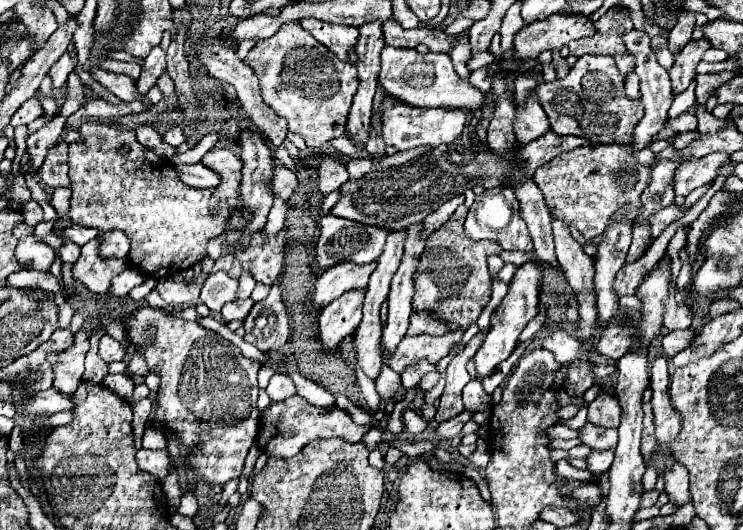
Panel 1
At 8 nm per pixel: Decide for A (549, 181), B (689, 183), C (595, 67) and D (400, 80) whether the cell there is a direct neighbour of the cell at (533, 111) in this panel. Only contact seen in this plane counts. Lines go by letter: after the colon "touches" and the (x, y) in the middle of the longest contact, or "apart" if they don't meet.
A: apart
B: apart
C: touches (543, 110)
D: apart

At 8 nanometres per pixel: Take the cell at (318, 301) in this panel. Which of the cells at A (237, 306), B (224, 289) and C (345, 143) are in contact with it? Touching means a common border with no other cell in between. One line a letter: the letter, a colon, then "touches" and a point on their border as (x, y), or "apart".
A: apart
B: apart
C: apart

